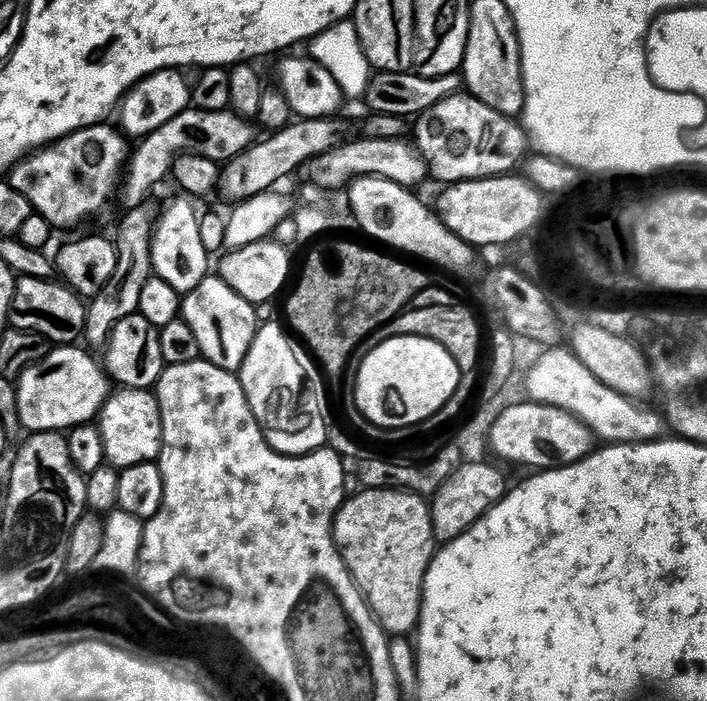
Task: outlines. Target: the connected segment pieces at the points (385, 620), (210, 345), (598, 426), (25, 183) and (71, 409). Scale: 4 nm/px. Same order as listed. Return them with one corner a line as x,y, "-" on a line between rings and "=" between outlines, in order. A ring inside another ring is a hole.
364,488
357,496
345,499
340,511
336,513
332,536
340,548
340,557
360,587
360,593
372,607
376,621
383,626
389,637
404,638
415,633
424,601
424,579
432,564
432,557
438,551
429,501
415,492
405,492
399,488
=
209,274
182,300
182,319
198,338
201,357
227,372
239,373
246,362
246,354
250,354
250,346
254,342
258,327
256,312
257,305
246,302
246,298
242,298
216,274
=
552,346
524,377
527,399
534,404
545,404
566,410
592,431
597,441
608,444
647,444
661,439
666,432
666,421
659,411
639,408
639,403
619,396
610,386
598,382
590,370
564,346
=
101,122
90,128
79,128
78,131
64,136
27,156
11,169
10,183
18,194
22,194
32,203
32,211
48,224
56,228
72,228
83,222
87,216
95,214
99,208
108,204
108,199
114,196
122,180
122,173
126,168
126,157
130,148
127,148
125,137
115,127
107,128
107,123
=
56,346
15,381
18,418
25,433
67,433
79,424
93,423
110,395
110,377
101,361
80,346
-
81,348
81,349
80,349
-
84,351
84,352
83,352

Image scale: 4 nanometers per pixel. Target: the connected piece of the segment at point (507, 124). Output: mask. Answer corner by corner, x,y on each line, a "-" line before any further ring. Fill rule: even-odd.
471,94
451,96
426,110
415,121
414,136
415,132
415,147
427,160
431,175
437,176
444,186
515,173
516,167
525,163
530,152
528,134
513,117
490,110
490,106

